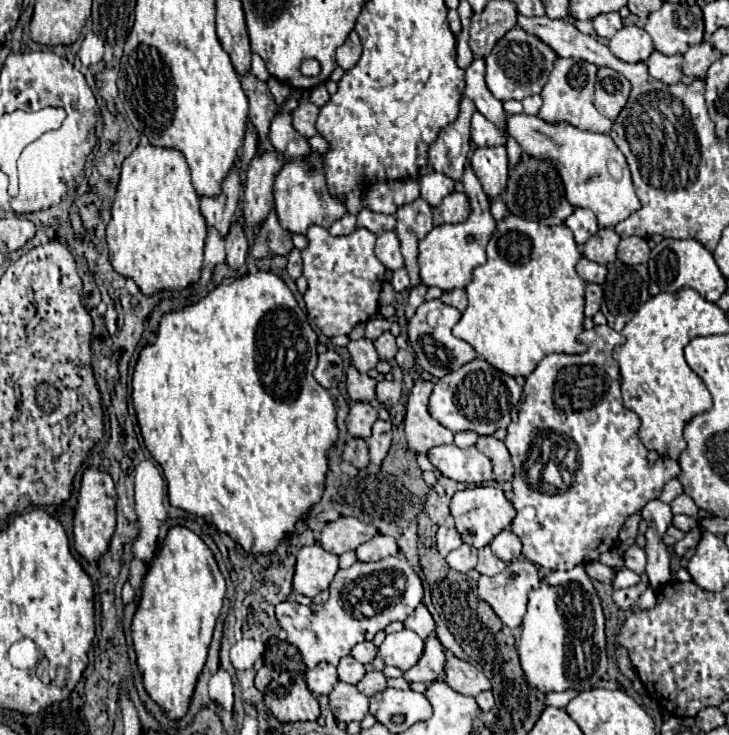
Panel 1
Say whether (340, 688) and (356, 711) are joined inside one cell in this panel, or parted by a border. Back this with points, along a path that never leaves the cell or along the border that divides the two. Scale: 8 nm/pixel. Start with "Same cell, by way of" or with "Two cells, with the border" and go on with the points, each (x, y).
Same cell, by way of (353, 698)

